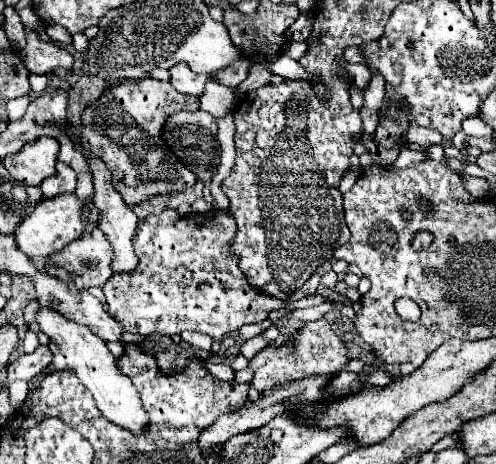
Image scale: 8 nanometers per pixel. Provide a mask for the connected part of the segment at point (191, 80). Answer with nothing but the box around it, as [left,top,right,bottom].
[170,65,210,97]

